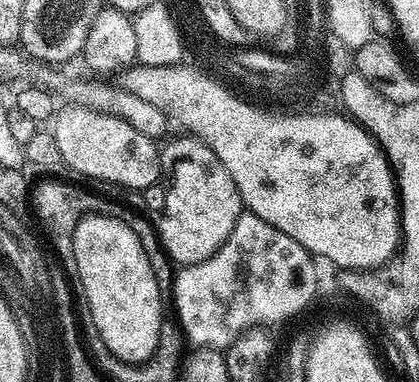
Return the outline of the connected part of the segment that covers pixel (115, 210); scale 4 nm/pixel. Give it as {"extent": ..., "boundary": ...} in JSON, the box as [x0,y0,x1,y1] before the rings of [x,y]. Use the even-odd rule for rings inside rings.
{"extent":[32,179,176,294],"boundary":[[[42,179],[38,186],[32,189],[32,209],[38,216],[38,221],[42,224],[45,240],[52,246],[54,253],[59,258],[66,259],[70,257],[70,248],[72,247],[72,235],[76,231],[76,223],[84,219],[89,213],[102,213],[105,217],[119,217],[120,220],[132,227],[140,239],[140,247],[144,247],[144,255],[148,255],[148,263],[152,263],[152,271],[158,269],[156,277],[162,277],[163,289],[168,290],[170,294],[174,292],[174,275],[176,272],[175,262],[171,261],[166,250],[162,248],[162,238],[159,237],[155,222],[149,216],[141,217],[138,213],[133,213],[130,209],[125,209],[122,205],[117,205],[114,201],[105,201],[102,197],[97,197],[94,193],[89,193],[86,189],[81,189],[78,185],[69,185],[66,179]]]}

